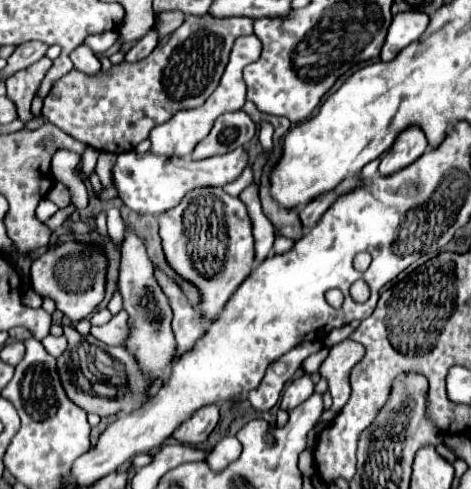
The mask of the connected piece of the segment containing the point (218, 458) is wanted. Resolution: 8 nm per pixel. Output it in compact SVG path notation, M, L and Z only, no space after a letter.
M224 437L216 443L212 453L208 453L206 463L210 463L210 469L218 473L218 471L226 469L228 463L236 461L240 457L240 451L242 451L242 445L236 437Z

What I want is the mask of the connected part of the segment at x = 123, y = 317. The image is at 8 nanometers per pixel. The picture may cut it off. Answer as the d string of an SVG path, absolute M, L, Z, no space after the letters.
M122 311L116 317L112 317L106 325L92 327L90 333L106 345L122 345L124 339L128 337L128 323L126 321L128 321L128 315L126 315L126 311Z

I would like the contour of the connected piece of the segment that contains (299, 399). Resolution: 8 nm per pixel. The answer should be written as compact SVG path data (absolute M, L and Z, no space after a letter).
M302 375L302 377L292 381L284 389L284 395L282 395L282 401L280 401L280 409L290 411L290 409L298 407L300 403L304 403L312 393L314 393L314 383L310 381L308 375Z

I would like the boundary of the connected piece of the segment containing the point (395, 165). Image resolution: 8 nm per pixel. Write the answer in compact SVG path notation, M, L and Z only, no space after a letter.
M414 127L406 129L396 139L392 149L382 157L378 173L388 177L388 175L394 175L394 173L402 171L404 167L408 167L412 161L416 161L426 151L426 145L428 145L426 137L424 137L424 133L420 133L418 127L416 129Z

